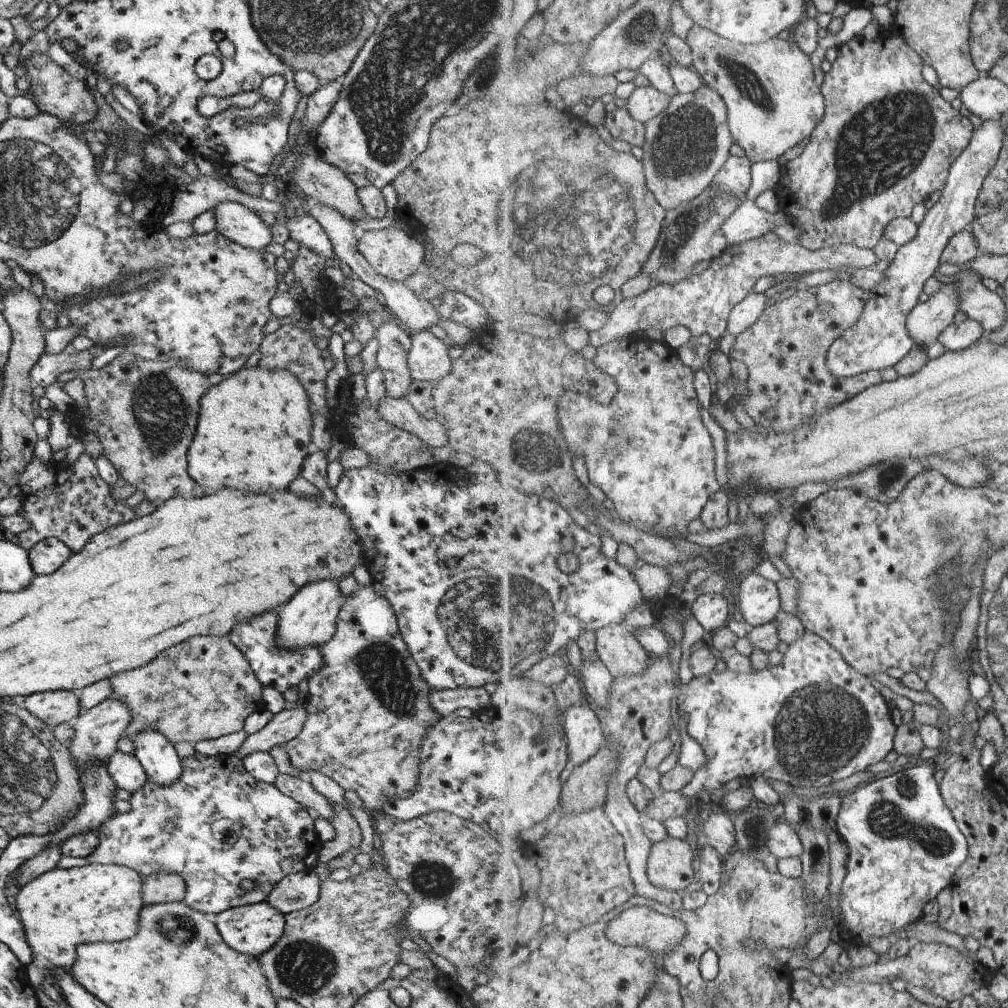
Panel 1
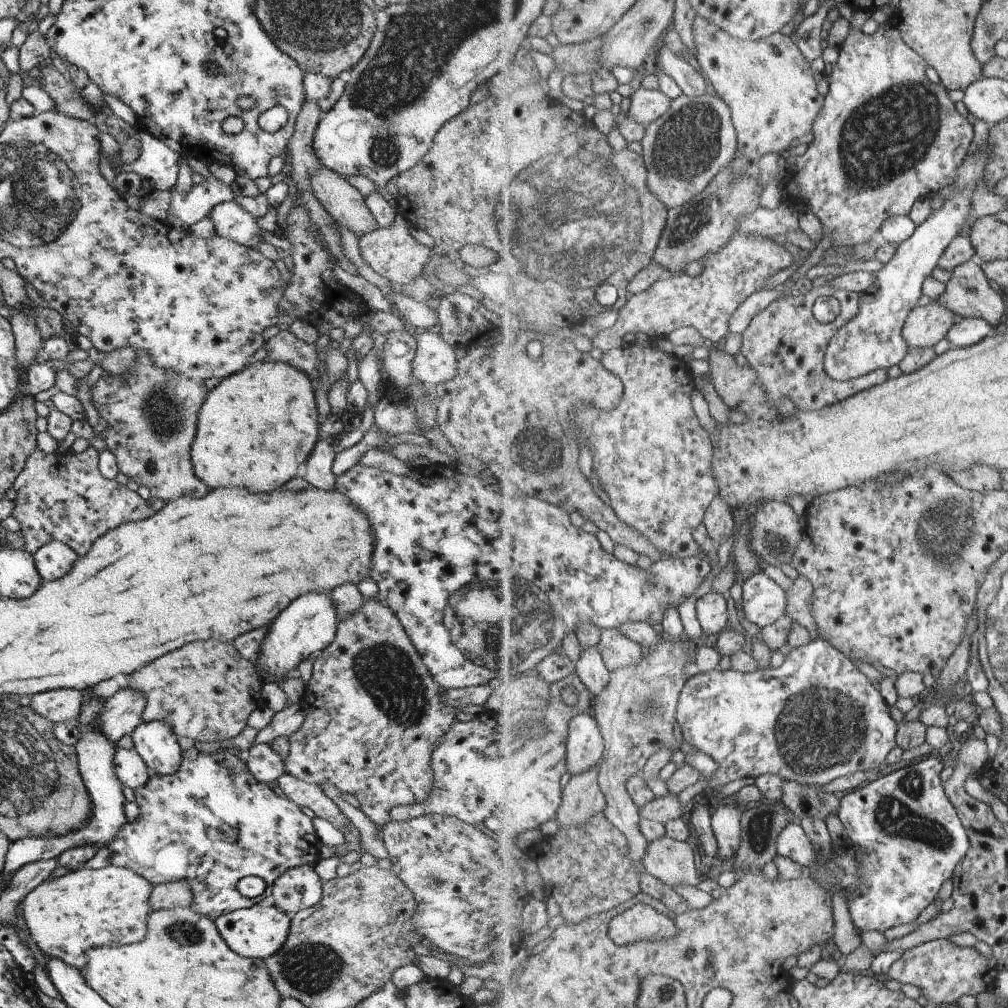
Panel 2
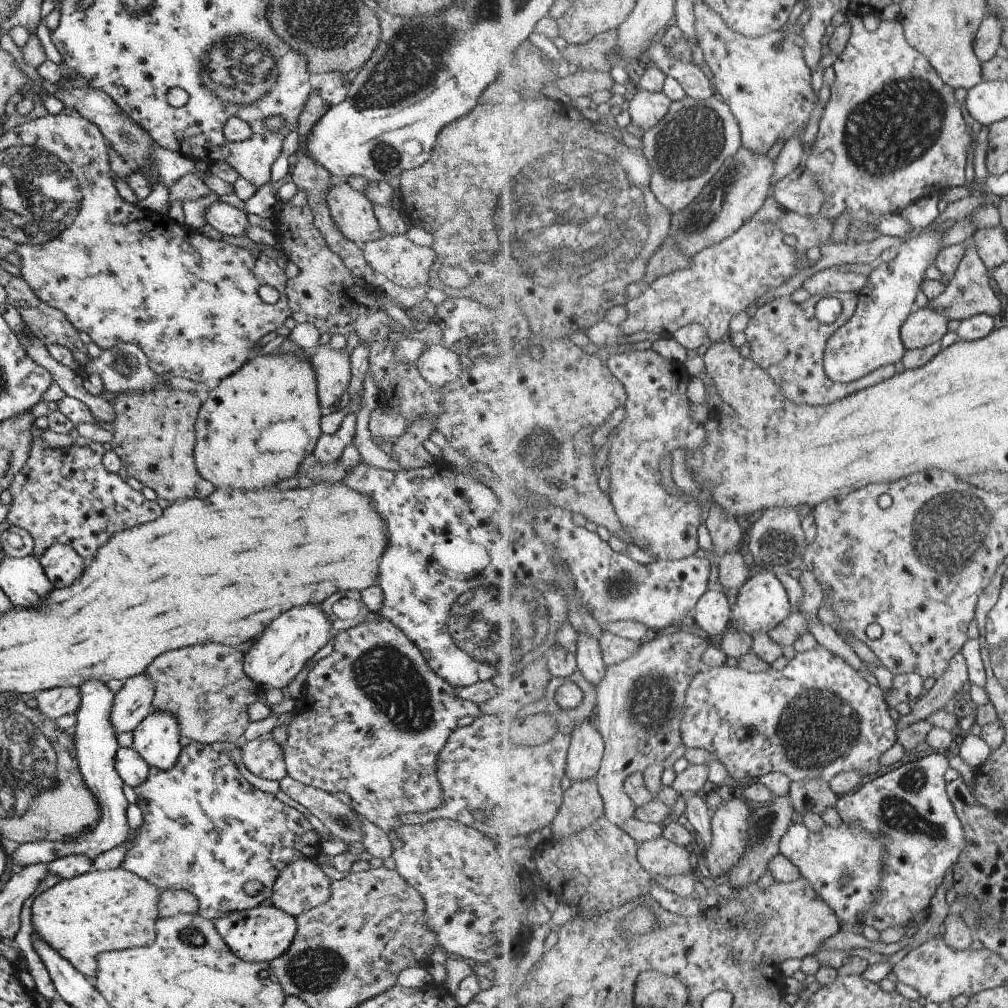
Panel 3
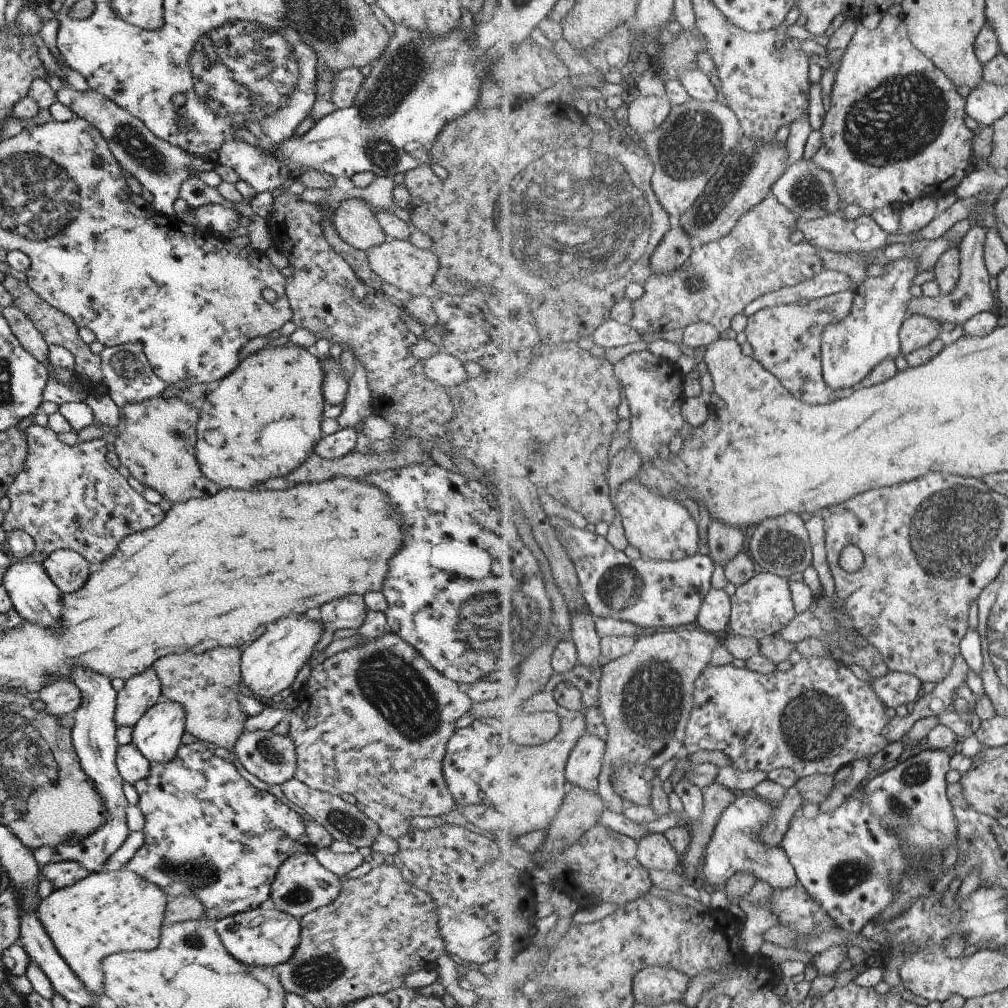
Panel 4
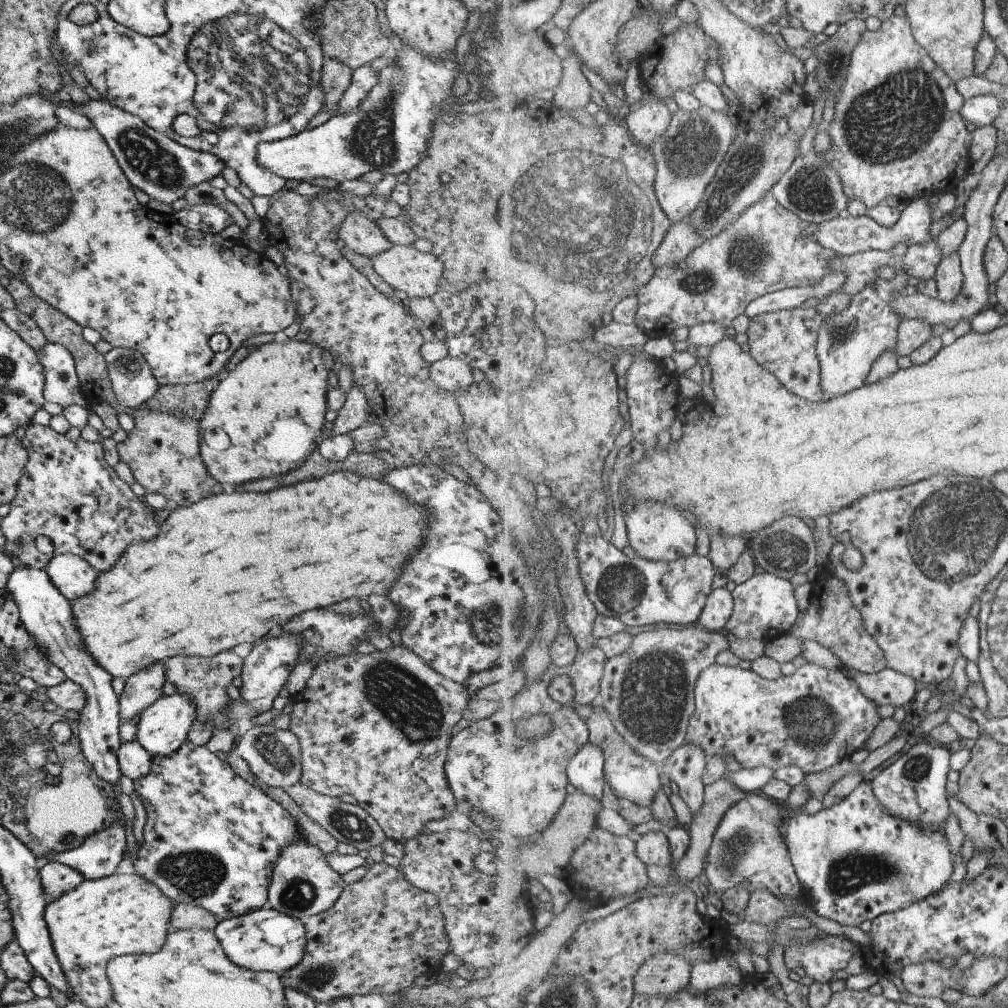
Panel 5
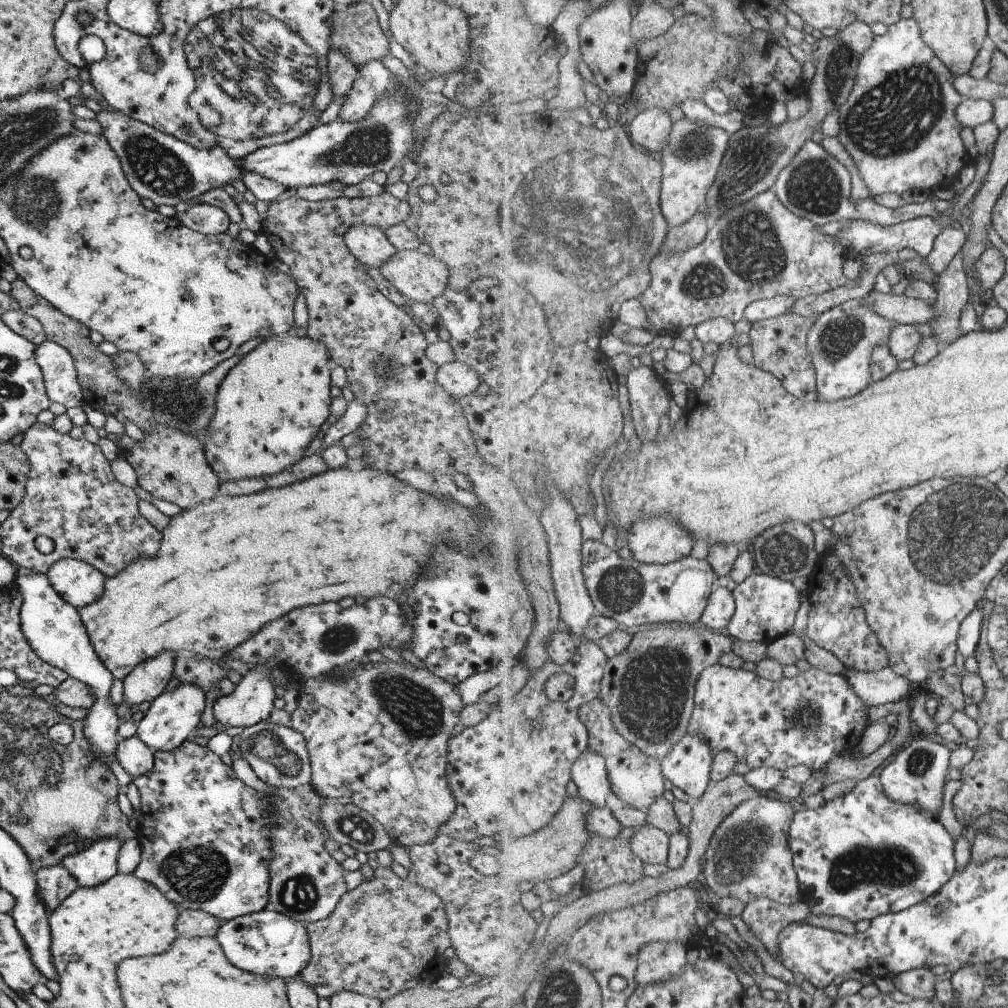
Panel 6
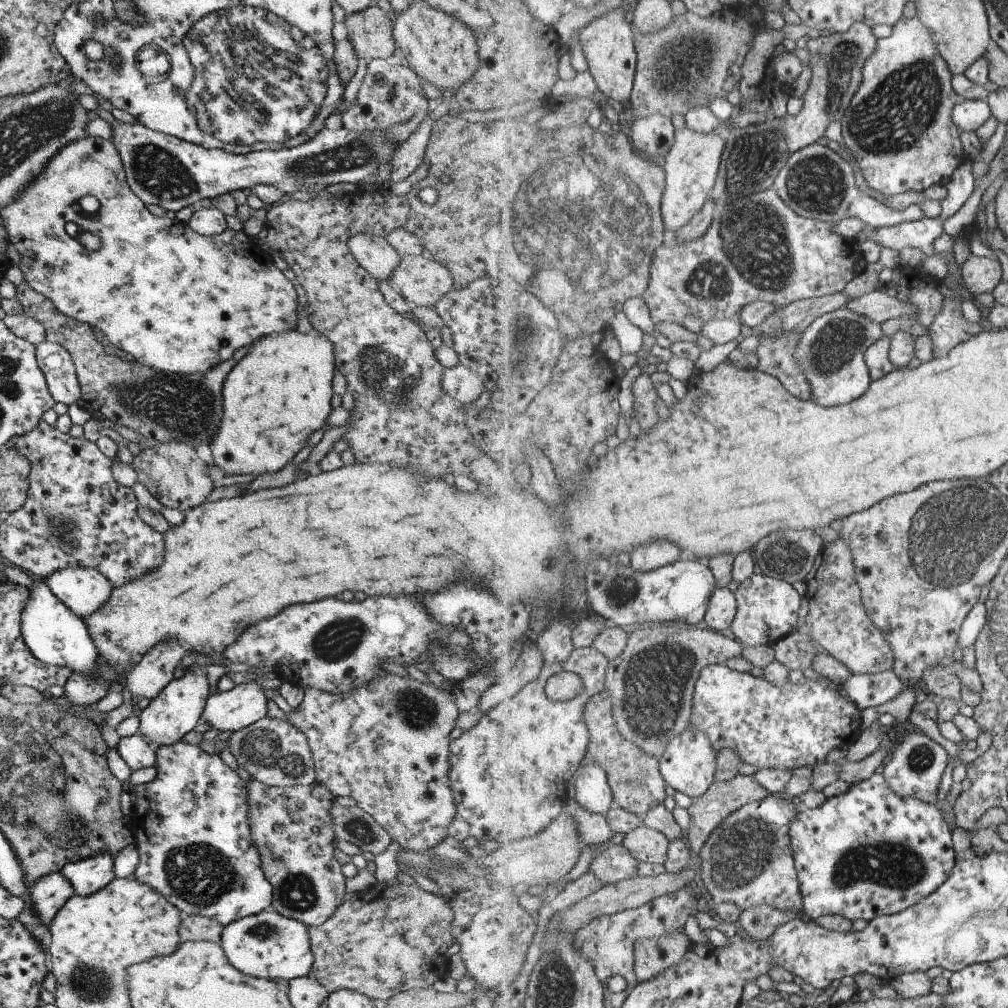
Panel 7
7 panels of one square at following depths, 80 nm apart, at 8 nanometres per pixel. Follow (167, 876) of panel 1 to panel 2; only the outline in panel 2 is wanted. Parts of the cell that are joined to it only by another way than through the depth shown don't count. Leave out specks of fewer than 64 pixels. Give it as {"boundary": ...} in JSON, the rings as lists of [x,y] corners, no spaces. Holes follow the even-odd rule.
{"boundary":[[[185,881],[152,885],[148,898],[151,911],[187,908],[192,905],[192,894]]]}

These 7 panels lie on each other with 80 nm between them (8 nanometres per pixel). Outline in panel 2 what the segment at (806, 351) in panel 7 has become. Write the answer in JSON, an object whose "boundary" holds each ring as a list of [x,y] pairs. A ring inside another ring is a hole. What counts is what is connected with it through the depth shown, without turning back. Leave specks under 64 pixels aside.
{"boundary":[[[990,140],[982,147],[979,156],[967,156],[953,184],[956,193],[946,200],[939,209],[920,224],[914,235],[901,244],[892,259],[877,272],[874,283],[866,294],[862,294],[861,310],[851,322],[848,322],[829,343],[829,350],[824,360],[824,367],[831,378],[852,382],[856,378],[872,373],[882,368],[891,368],[907,356],[909,343],[905,340],[902,330],[908,321],[909,313],[919,304],[921,294],[924,294],[925,281],[938,267],[941,256],[953,239],[961,234],[963,225],[967,222],[971,210],[971,194],[977,186],[977,180],[983,178],[991,152]]]}

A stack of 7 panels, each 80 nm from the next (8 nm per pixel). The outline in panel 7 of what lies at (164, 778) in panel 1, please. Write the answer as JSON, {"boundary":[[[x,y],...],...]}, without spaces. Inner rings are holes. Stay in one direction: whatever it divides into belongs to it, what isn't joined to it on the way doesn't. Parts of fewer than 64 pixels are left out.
{"boundary":[[[192,663],[180,678],[171,679],[143,710],[138,710],[138,734],[153,747],[176,743],[189,730],[200,728],[200,714],[208,694],[205,668]]]}

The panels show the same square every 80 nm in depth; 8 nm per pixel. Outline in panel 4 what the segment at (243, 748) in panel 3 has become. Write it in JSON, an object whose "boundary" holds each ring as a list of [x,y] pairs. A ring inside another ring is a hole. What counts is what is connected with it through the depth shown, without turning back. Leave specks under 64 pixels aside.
{"boundary":[[[269,730],[242,732],[232,746],[232,752],[237,756],[239,764],[255,778],[267,784],[278,784],[294,778],[296,771],[296,752],[293,741],[286,735],[274,734]]]}

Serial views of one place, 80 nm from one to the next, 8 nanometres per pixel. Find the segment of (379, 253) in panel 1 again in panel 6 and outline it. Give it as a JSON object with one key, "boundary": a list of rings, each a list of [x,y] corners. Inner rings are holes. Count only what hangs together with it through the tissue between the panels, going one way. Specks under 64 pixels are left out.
{"boundary":[[[416,250],[396,251],[378,271],[399,294],[408,298],[408,303],[431,303],[449,285],[446,266],[431,254]]]}

